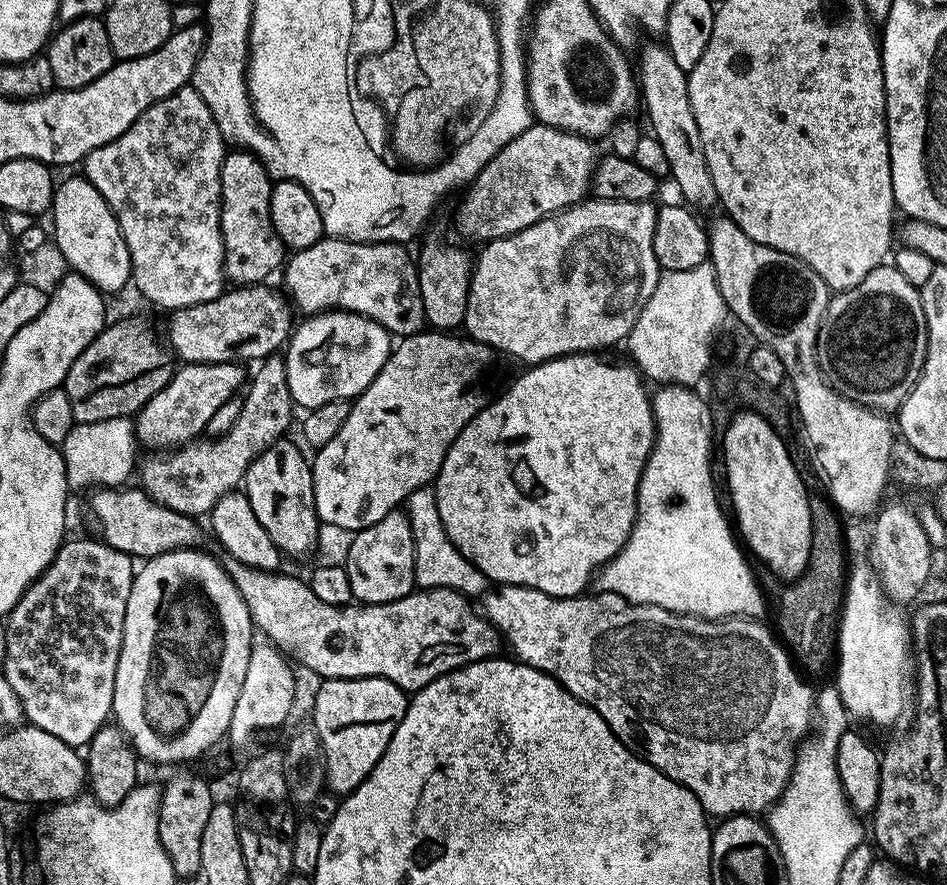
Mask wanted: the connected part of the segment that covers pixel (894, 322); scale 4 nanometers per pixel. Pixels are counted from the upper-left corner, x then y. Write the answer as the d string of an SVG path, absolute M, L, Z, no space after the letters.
M888 262L870 270L870 274L866 274L858 286L836 292L829 299L816 339L816 361L824 372L825 380L847 400L865 404L881 414L895 413L910 390L914 390L926 362L927 350L928 327L926 314L922 310L920 289L906 282L906 278L902 278L896 267Z

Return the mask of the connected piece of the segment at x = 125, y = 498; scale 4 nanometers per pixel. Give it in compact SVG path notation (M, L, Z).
M124 486L121 488L97 488L91 493L88 500L88 512L92 515L92 520L96 523L99 539L110 545L114 550L122 550L127 556L139 558L147 562L156 556L161 556L174 550L183 548L200 548L203 545L204 532L200 529L201 521L194 516L178 513L176 510L168 509L162 504L158 504L144 492L140 486Z

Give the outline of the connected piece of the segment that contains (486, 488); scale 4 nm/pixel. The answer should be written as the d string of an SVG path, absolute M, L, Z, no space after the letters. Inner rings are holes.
M574 352L570 356L560 356L557 360L546 360L542 364L529 367L528 372L524 372L493 404L485 403L477 412L476 417L471 420L467 426L458 434L458 438L454 438L454 442L450 446L450 450L446 454L446 458L442 462L440 472L436 475L434 487L436 489L436 497L438 498L438 518L442 518L442 526L446 530L446 534L450 538L450 542L454 542L454 546L472 563L478 570L482 570L482 574L488 577L489 581L495 582L497 585L517 584L523 588L533 588L534 590L542 590L547 596L578 596L585 591L587 584L591 585L594 580L594 573L603 568L617 556L622 550L622 546L626 546L626 542L630 538L630 530L636 521L636 495L638 494L638 482L642 478L642 470L646 466L648 456L652 453L652 447L656 441L656 419L652 417L652 402L650 399L649 389L644 389L646 385L645 377L641 375L641 371L632 362L619 364L616 360L607 360L607 355L597 354L594 352Z

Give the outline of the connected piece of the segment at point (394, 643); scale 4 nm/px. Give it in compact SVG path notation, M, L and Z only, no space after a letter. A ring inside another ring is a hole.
M228 558L223 561L224 569L230 574L230 578L234 582L234 586L238 586L238 594L242 594L242 598L248 607L248 613L252 619L253 625L257 629L260 628L265 632L267 639L275 644L281 652L287 654L297 665L305 664L312 672L317 672L320 678L324 680L353 680L354 678L366 678L367 676L377 676L378 678L386 678L390 682L397 684L399 688L403 688L405 693L415 694L424 688L430 682L434 682L439 676L449 675L456 668L464 668L467 664L473 664L479 660L487 660L495 657L499 648L502 648L502 637L489 620L485 620L479 611L472 609L473 601L469 597L464 596L460 592L455 592L449 588L425 588L423 590L414 590L408 596L398 598L389 604L362 604L353 602L344 606L330 606L330 602L322 602L322 598L318 598L318 594L314 594L314 590L308 585L307 579L299 580L296 576L280 576L279 571L263 572L257 568L246 566L242 562Z

